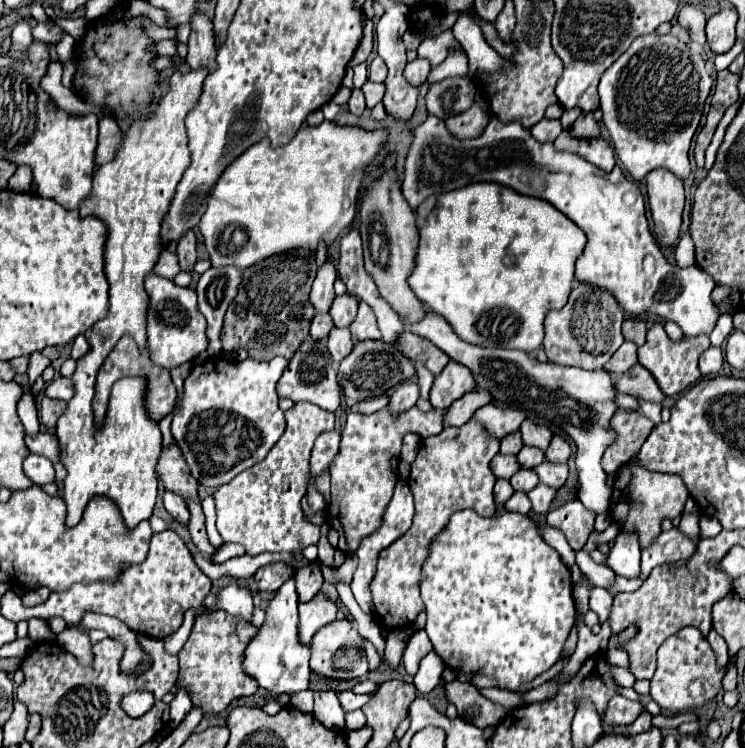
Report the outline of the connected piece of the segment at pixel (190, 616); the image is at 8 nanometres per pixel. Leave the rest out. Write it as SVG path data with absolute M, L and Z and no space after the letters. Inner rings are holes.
M200 607L199 609L191 608L185 612L185 621L183 621L183 625L179 627L179 631L173 633L171 637L165 637L165 639L163 639L163 643L165 643L165 651L167 651L169 655L175 655L175 657L179 655L179 651L183 649L183 645L185 645L189 633L191 633L191 625L193 625L195 615L204 613L206 610L206 607Z

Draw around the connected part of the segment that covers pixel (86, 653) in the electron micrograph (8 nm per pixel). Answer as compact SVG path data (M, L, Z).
M67 627L63 633L57 635L57 641L65 651L73 653L81 665L93 665L91 643L89 643L89 637L83 629Z

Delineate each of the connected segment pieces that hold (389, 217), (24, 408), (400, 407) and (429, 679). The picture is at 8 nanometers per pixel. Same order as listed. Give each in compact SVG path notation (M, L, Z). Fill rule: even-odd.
M387 159L385 167L387 173L367 185L367 191L361 201L361 239L363 239L363 253L365 253L365 271L373 277L381 297L393 307L393 311L399 315L399 319L405 323L405 327L415 325L427 315L425 305L415 297L411 287L407 285L409 275L415 269L417 259L417 245L419 245L419 231L415 225L415 215L409 209L407 201L401 195L399 185L395 183L395 171L393 171L395 159Z
M27 393L21 397L17 411L19 411L21 423L25 425L27 435L37 435L39 433L39 413L37 413L35 401Z
M403 383L397 391L389 397L389 411L391 415L399 415L403 411L409 411L419 399L419 387L415 383Z
M429 652L420 662L419 669L413 677L413 683L419 693L429 693L437 687L441 673L445 669L443 660L434 652Z

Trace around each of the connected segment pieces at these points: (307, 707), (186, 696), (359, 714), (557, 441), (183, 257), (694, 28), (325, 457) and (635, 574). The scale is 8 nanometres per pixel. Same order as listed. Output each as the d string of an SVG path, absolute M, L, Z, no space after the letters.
M305 689L301 693L291 695L291 705L299 707L299 711L313 711L313 691Z
M181 687L175 695L175 699L169 703L171 707L171 721L169 721L169 727L175 729L175 725L179 725L179 721L183 719L183 713L187 713L187 709L191 709L191 693Z
M349 711L345 713L345 729L343 731L355 731L355 729L361 729L365 727L365 717L363 717L363 711Z
M555 435L551 445L545 451L545 459L551 461L551 463L567 463L567 459L569 459L569 443L563 437Z
M189 229L181 235L181 239L177 241L177 247L175 247L175 253L179 257L179 265L181 269L193 269L195 261L197 261L197 255L195 255L195 243L197 243L197 237L195 237L195 231Z
M683 5L679 15L677 15L677 21L683 29L689 31L689 37L691 37L691 43L697 43L697 45L703 45L705 43L705 13L701 7L697 5Z
M327 431L327 433L321 433L317 437L313 453L311 453L311 473L313 473L313 477L317 477L321 473L329 473L331 463L339 455L339 441L341 441L341 437L339 437L337 431Z
M621 533L609 553L607 565L621 577L639 579L641 573L641 549L633 533Z

